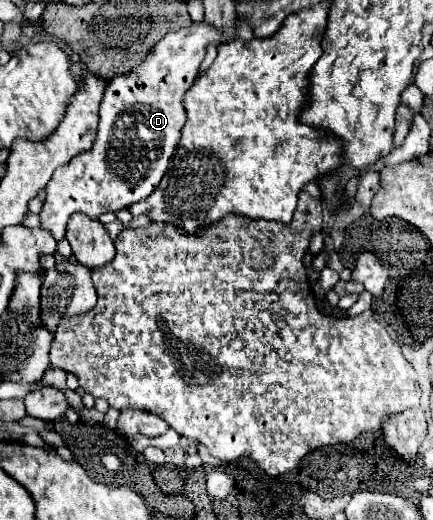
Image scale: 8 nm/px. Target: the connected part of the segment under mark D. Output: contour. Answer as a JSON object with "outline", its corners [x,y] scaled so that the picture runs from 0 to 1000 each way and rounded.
{"outline":[[[453,42],[439,54],[420,54],[411,62],[383,65],[323,127],[314,127],[291,146],[268,146],[254,154],[231,200],[231,242],[226,242],[222,277],[203,292],[189,292],[185,300],[171,300],[157,315],[139,319],[120,335],[120,346],[106,358],[102,396],[88,415],[92,415],[92,435],[106,438],[129,465],[148,462],[152,435],[166,412],[194,408],[208,419],[226,419],[240,408],[268,408],[309,388],[323,388],[360,365],[360,358],[370,354],[388,323],[388,308],[406,288],[416,250],[430,235],[430,212],[420,200],[425,181],[443,165],[448,150],[457,146],[462,123],[476,112],[480,85],[503,88],[513,81],[517,81],[513,58],[476,42]]]}

